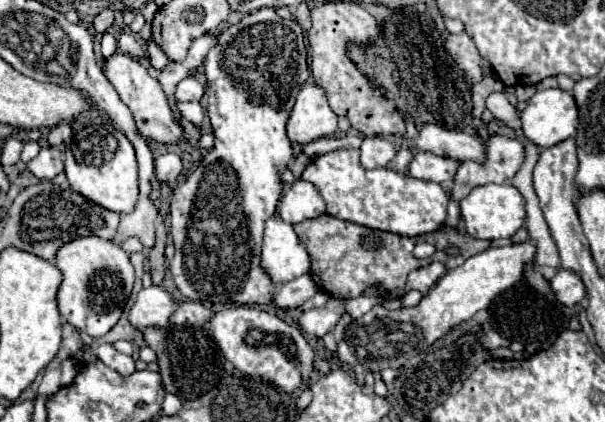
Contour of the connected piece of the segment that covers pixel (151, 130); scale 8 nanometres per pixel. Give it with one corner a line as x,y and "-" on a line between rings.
116,52
112,60
104,62
104,72
106,72
106,78
112,82
112,86
116,88
122,102
132,110
136,126
146,140
156,140
162,144
172,144
182,140
182,130
184,130
182,122
176,118
174,110
170,108
170,102
166,98
162,84
156,78
152,78
142,64
138,64
134,58
126,54

